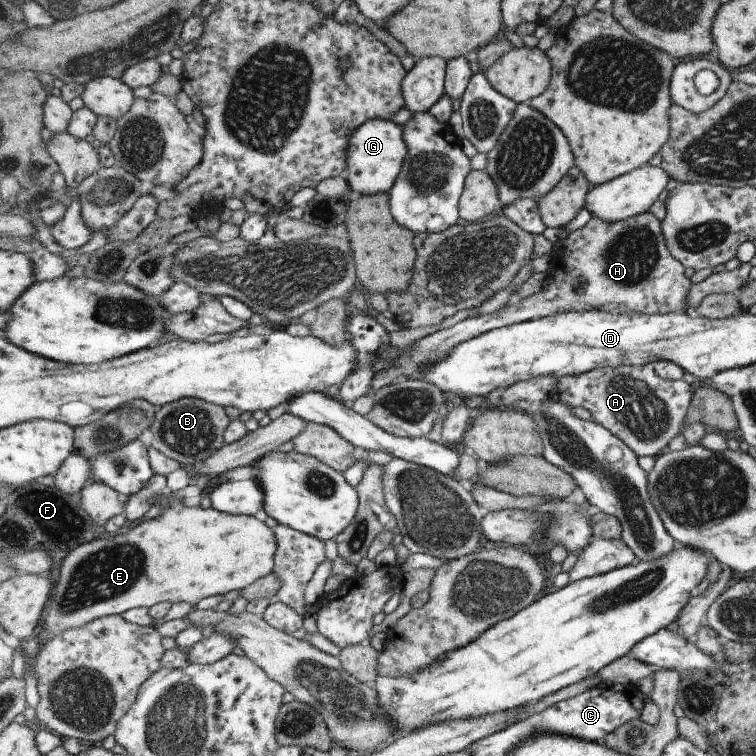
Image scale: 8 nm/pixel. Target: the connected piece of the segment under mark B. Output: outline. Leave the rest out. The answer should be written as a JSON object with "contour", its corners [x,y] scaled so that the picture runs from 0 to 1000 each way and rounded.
{"contour":[[[245,525],[208,540],[206,550],[197,561],[201,571],[200,587],[239,612],[242,619],[253,622],[258,614],[270,612],[300,587],[296,574],[304,561],[306,553],[296,537],[271,528]]]}

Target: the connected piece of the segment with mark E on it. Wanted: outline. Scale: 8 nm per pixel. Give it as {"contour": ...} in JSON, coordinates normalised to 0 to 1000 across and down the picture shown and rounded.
{"contour":[[[265,671],[224,672],[204,687],[185,688],[142,712],[124,712],[99,724],[79,749],[79,763],[71,772],[57,833],[70,847],[87,835],[112,829],[128,819],[165,812],[168,807],[193,802],[196,806],[217,796],[263,799],[269,791],[325,779],[364,751],[368,714],[364,702],[347,683],[307,681]]]}

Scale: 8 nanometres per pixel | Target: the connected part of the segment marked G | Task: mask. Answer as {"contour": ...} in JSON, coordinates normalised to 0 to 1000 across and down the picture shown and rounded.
{"contour":[[[493,157],[480,163],[466,175],[458,204],[459,233],[468,258],[495,258],[516,253],[529,231],[534,212],[540,205],[540,193],[534,187],[530,165],[516,159]]]}

